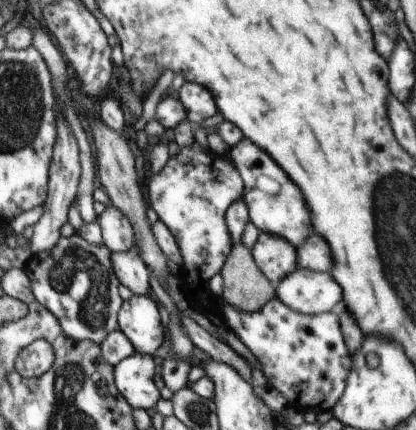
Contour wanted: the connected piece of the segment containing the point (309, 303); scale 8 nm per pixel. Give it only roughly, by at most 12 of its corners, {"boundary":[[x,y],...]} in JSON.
{"boundary":[[297,267],[276,297],[309,316],[341,307],[331,274]]}

